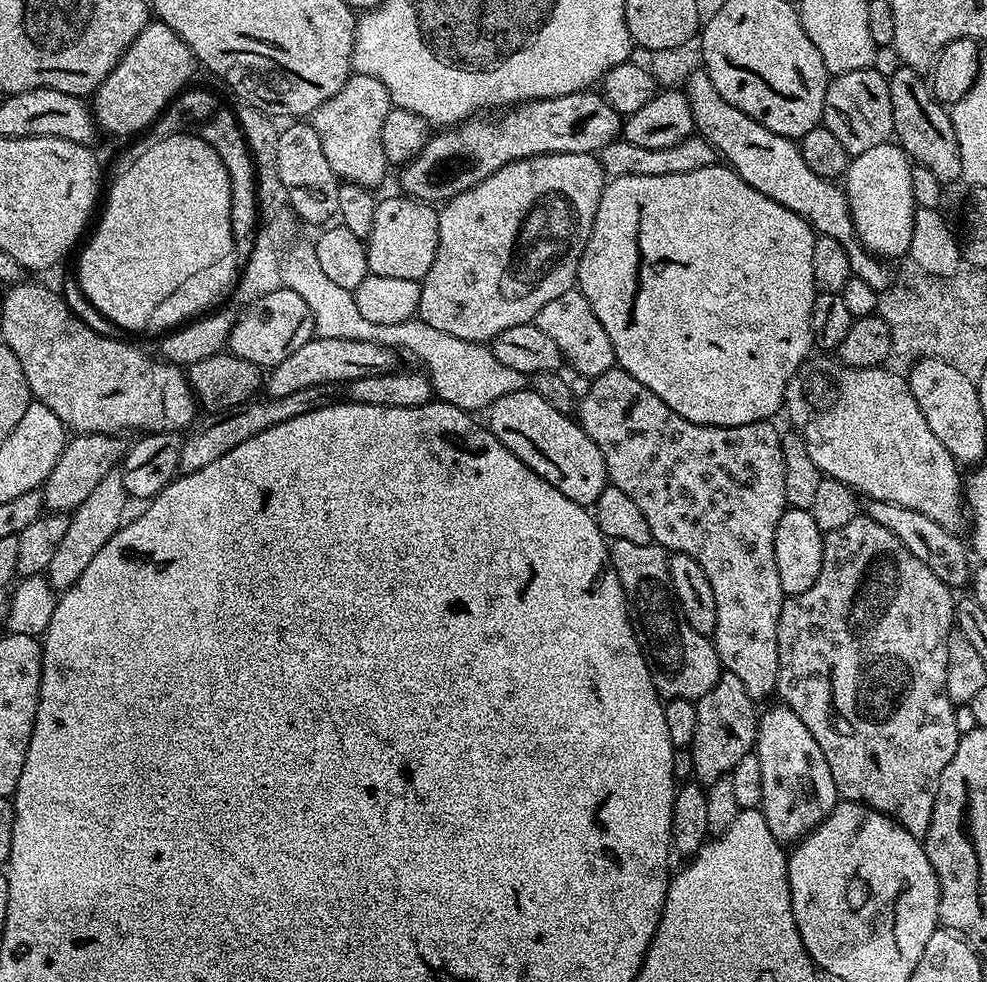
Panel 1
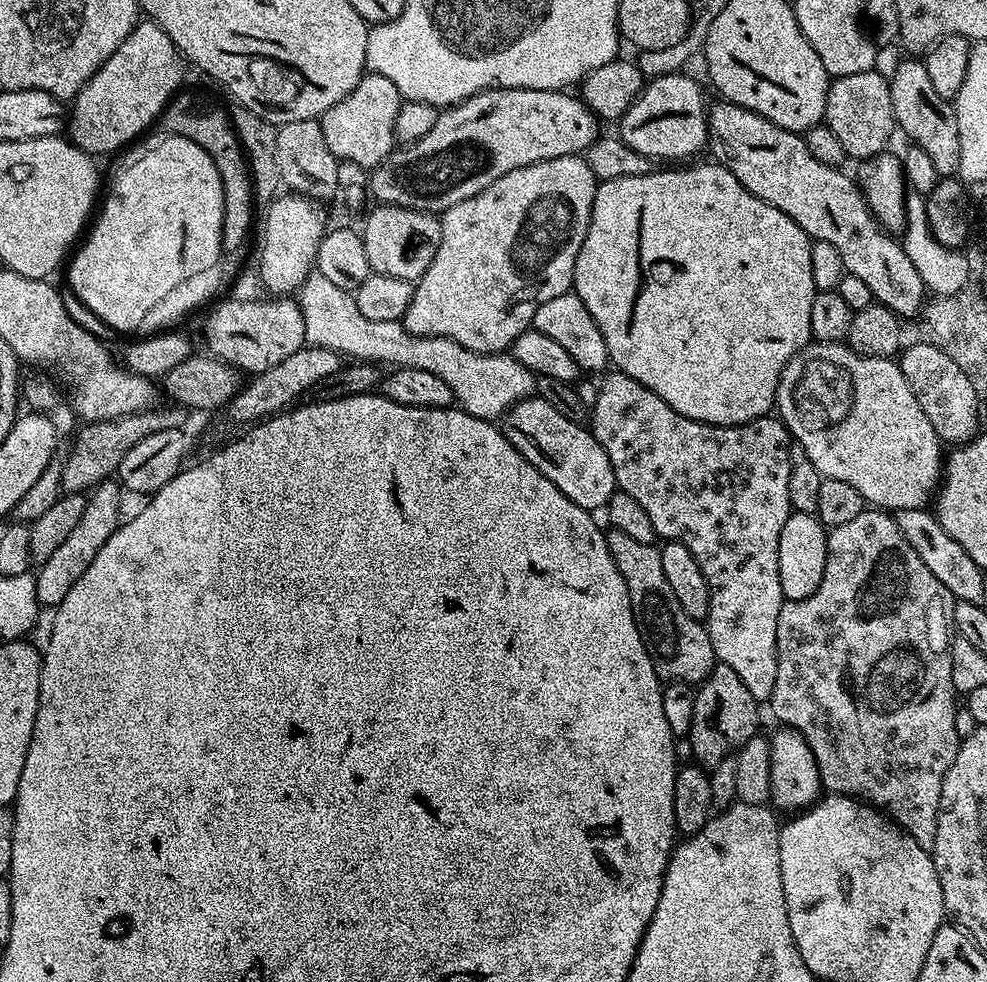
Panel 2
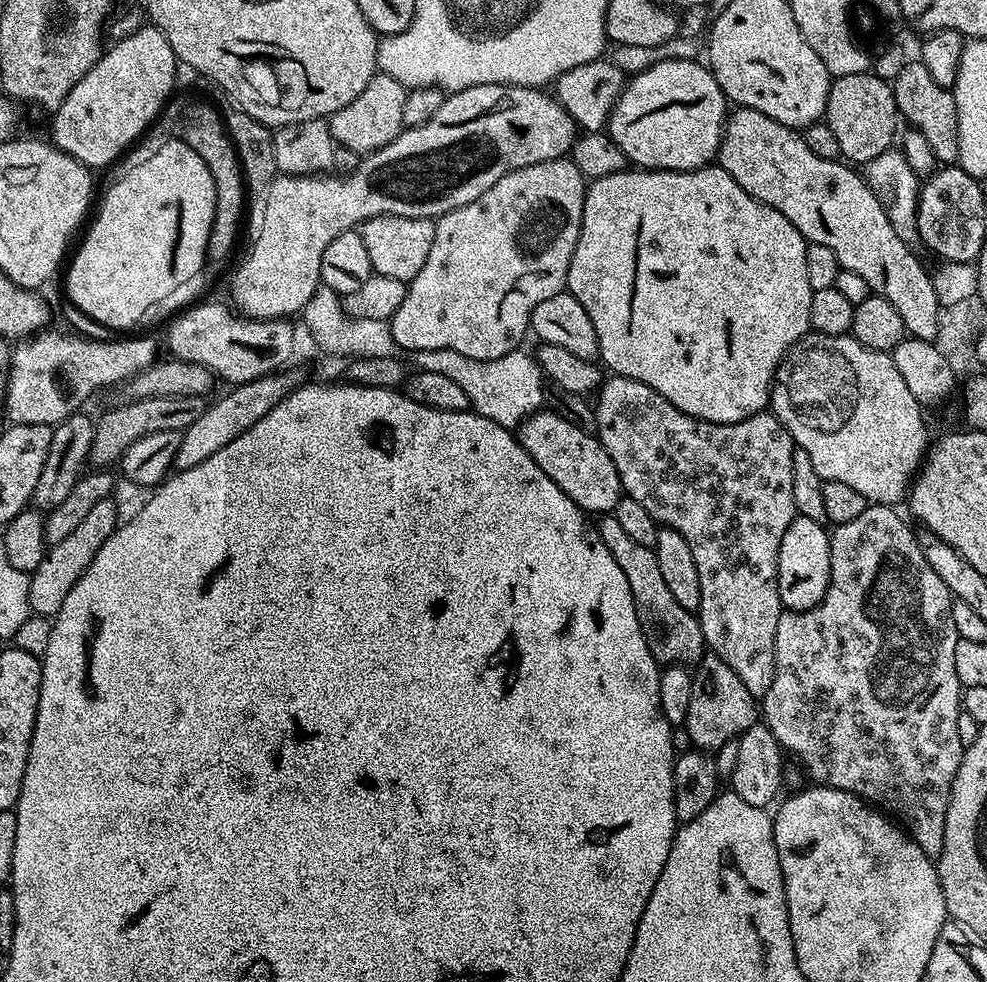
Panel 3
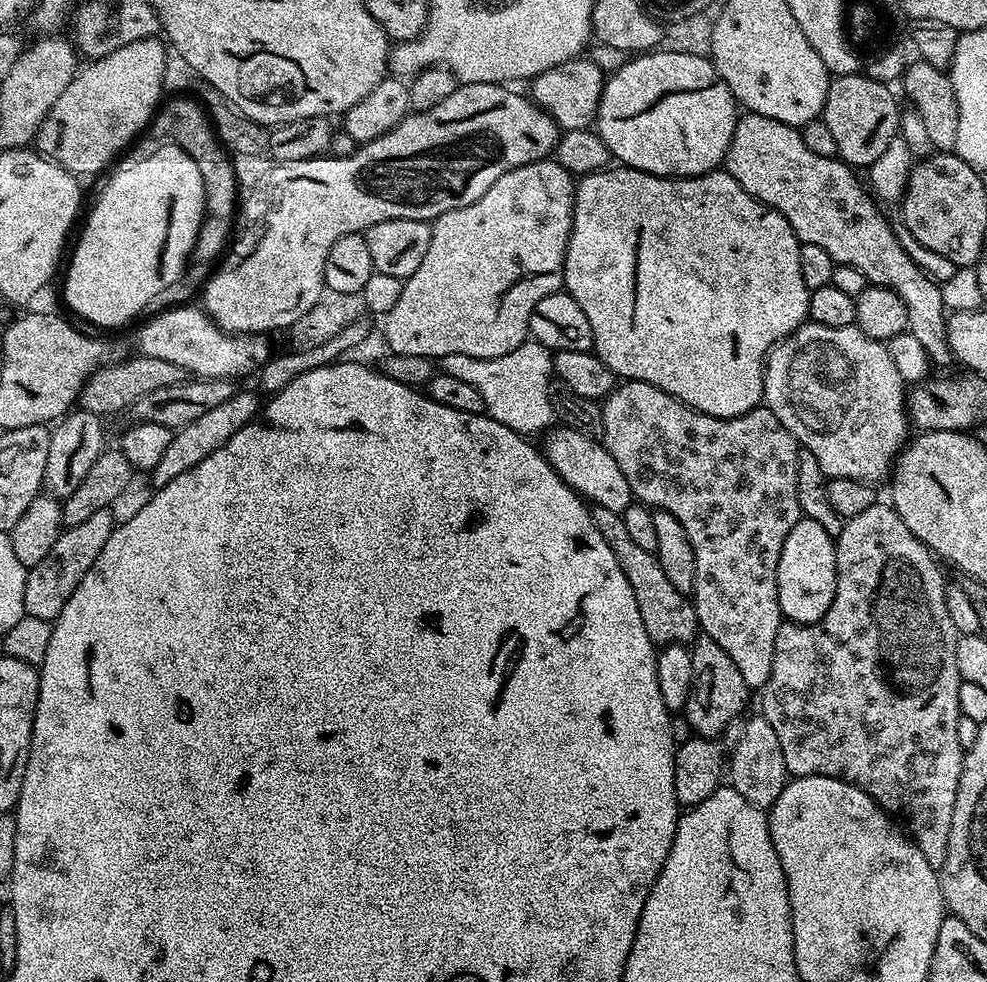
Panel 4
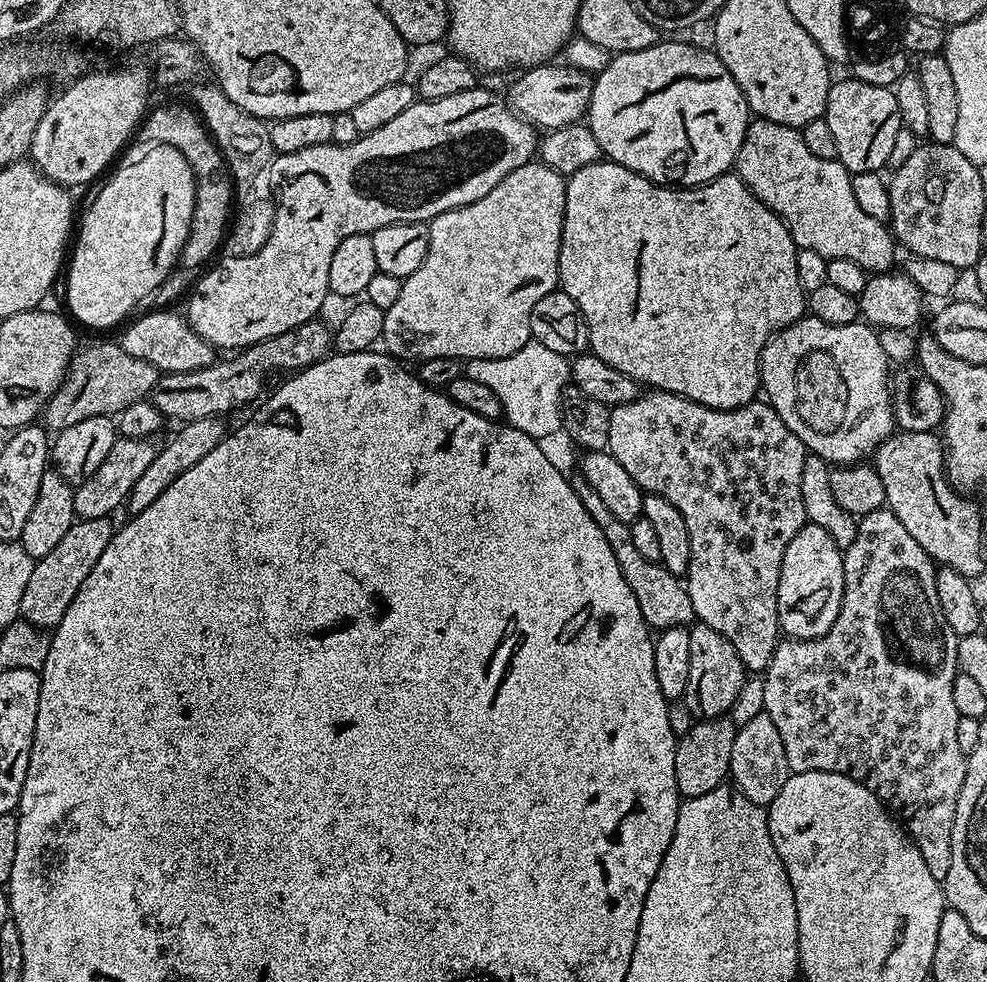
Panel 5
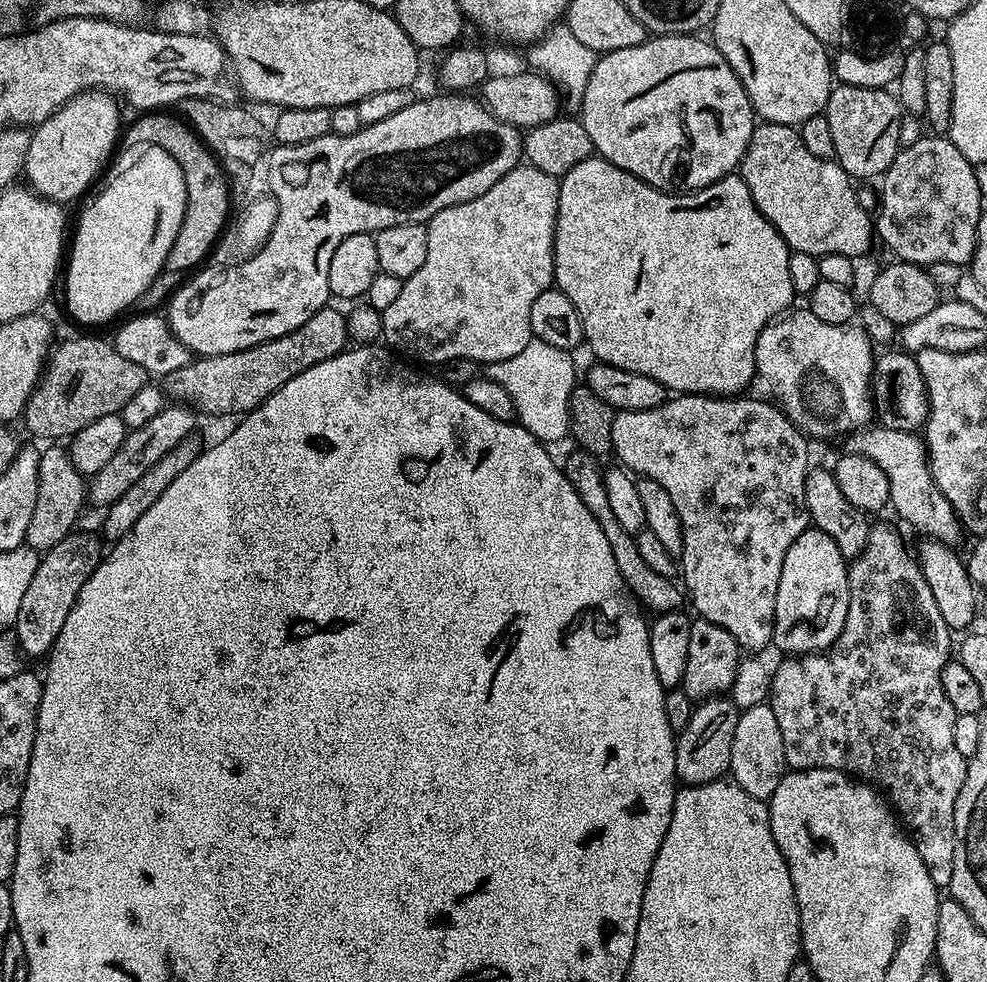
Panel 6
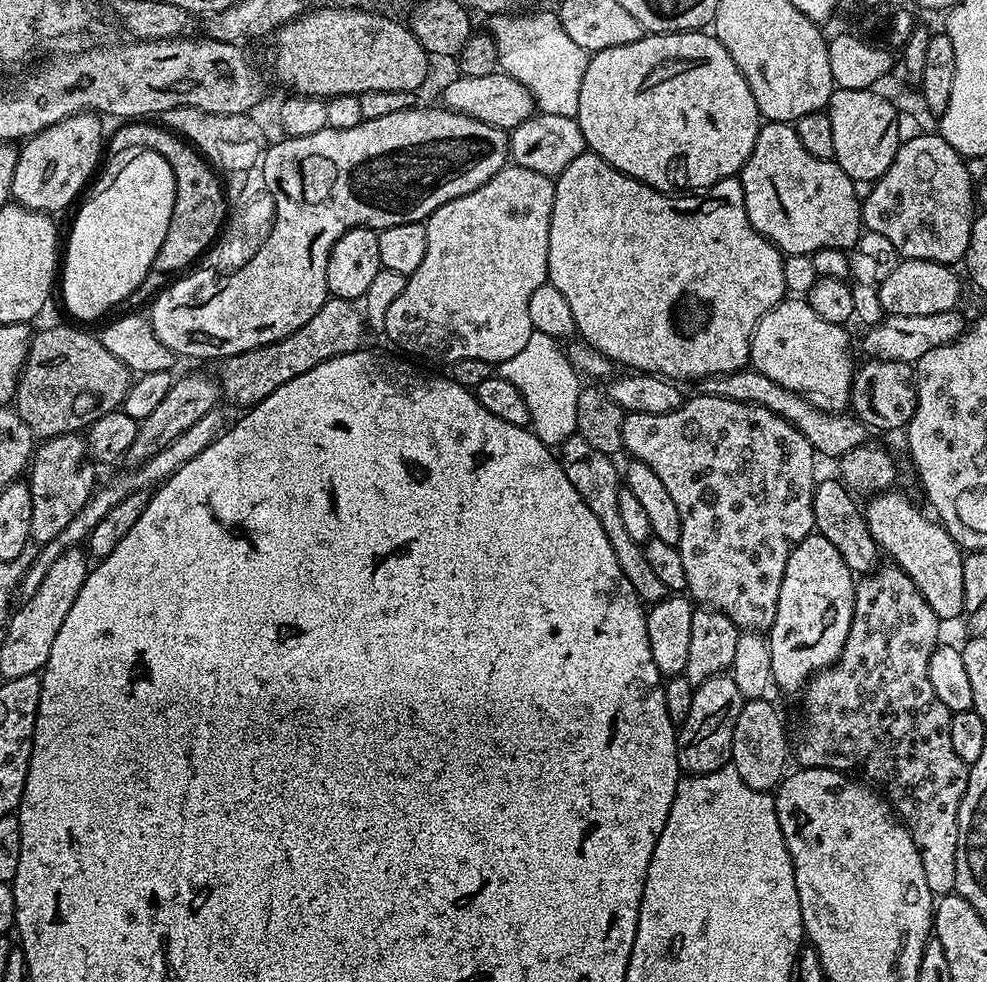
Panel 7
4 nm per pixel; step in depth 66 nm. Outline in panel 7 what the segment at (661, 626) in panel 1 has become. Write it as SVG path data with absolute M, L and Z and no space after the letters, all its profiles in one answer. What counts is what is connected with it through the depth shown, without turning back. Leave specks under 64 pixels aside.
M579 434L571 436L566 443L559 445L558 459L566 478L570 478L570 486L582 494L582 502L590 506L590 511L598 522L602 522L602 530L606 530L606 538L610 538L610 550L614 550L614 558L618 558L618 566L622 566L622 574L630 578L630 586L640 595L641 601L655 602L669 595L668 588L654 574L654 569L646 562L643 544L634 542L622 522L621 511L618 510L618 494L622 490L622 472L616 469L616 460L602 454L602 450L594 450L586 438Z

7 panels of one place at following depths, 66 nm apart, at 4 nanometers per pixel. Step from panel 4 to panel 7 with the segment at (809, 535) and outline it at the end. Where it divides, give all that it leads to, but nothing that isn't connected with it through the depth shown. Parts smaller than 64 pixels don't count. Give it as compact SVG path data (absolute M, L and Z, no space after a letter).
M813 534L792 548L786 574L782 574L782 590L778 590L778 610L766 633L772 682L777 689L799 693L817 672L835 664L850 634L856 585L854 574L842 562L842 554L826 538Z

